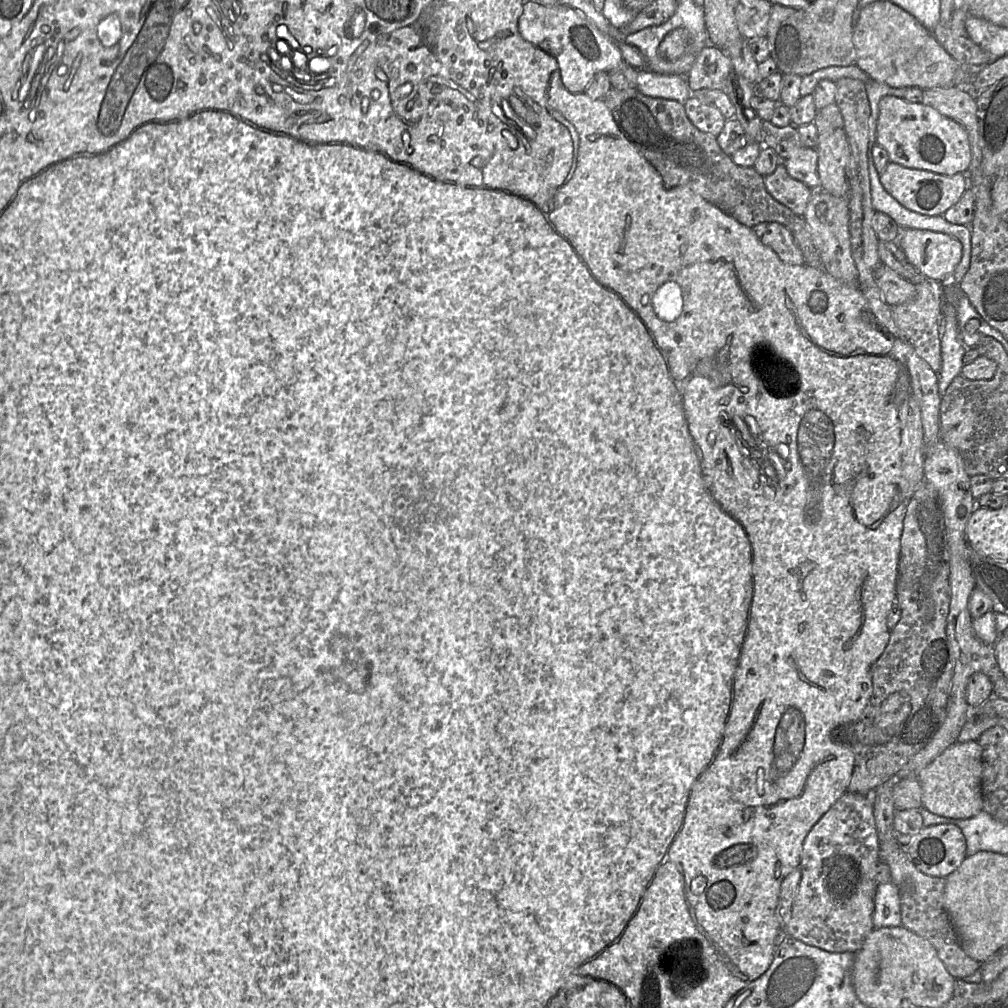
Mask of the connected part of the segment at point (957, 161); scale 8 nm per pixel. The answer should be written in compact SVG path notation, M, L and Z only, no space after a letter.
M895 96L882 97L879 101L878 109L876 143L886 150L892 163L942 175L953 175L958 172L964 172L968 168L971 161L969 141L965 130L954 120L921 102L910 103L903 98Z

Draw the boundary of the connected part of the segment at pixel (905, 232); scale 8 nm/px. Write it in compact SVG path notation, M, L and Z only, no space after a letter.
M900 228L897 243L922 277L940 283L952 279L962 255L959 240L931 230Z

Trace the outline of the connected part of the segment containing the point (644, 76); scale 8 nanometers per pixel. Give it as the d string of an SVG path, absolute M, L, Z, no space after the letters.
M647 68L637 70L637 89L644 95L680 103L691 96L687 75L658 74Z

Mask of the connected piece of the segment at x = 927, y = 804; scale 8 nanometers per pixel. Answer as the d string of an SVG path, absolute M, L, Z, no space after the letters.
M978 741L955 742L922 769L917 779L922 790L922 804L929 812L954 819L967 819L983 810L981 793L982 748Z

